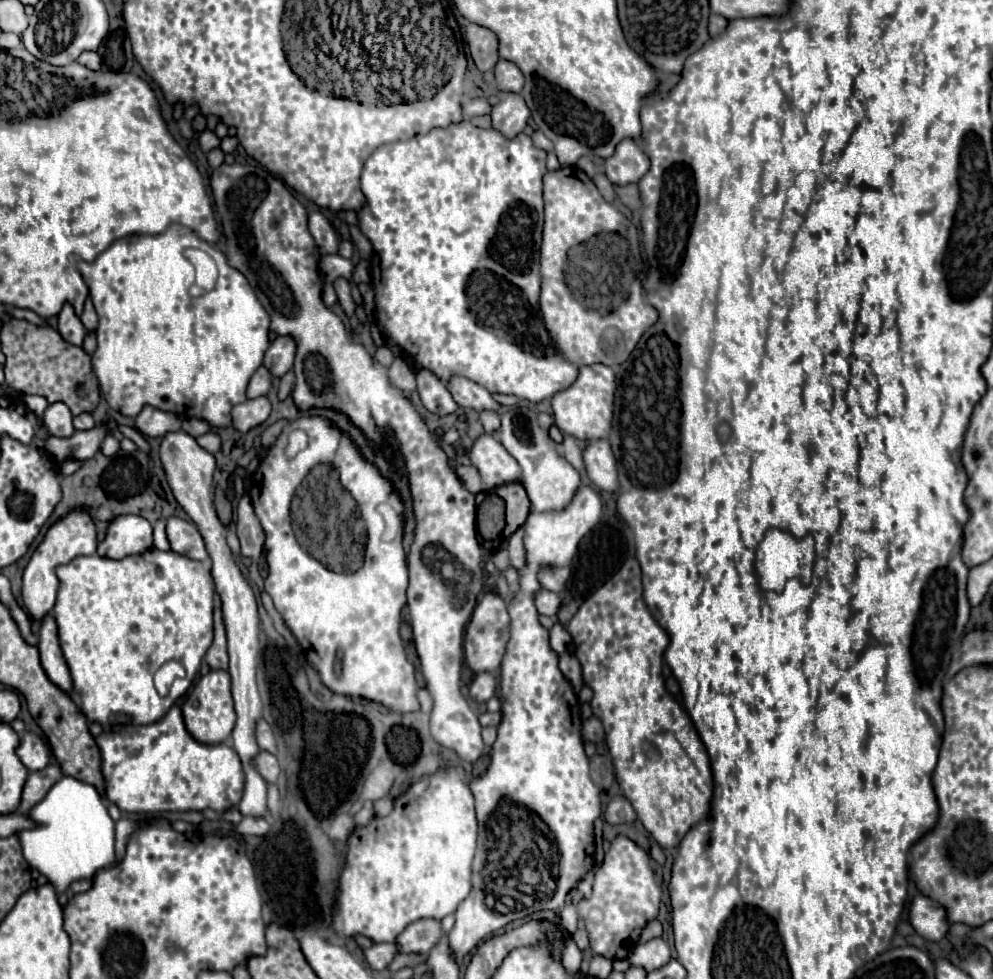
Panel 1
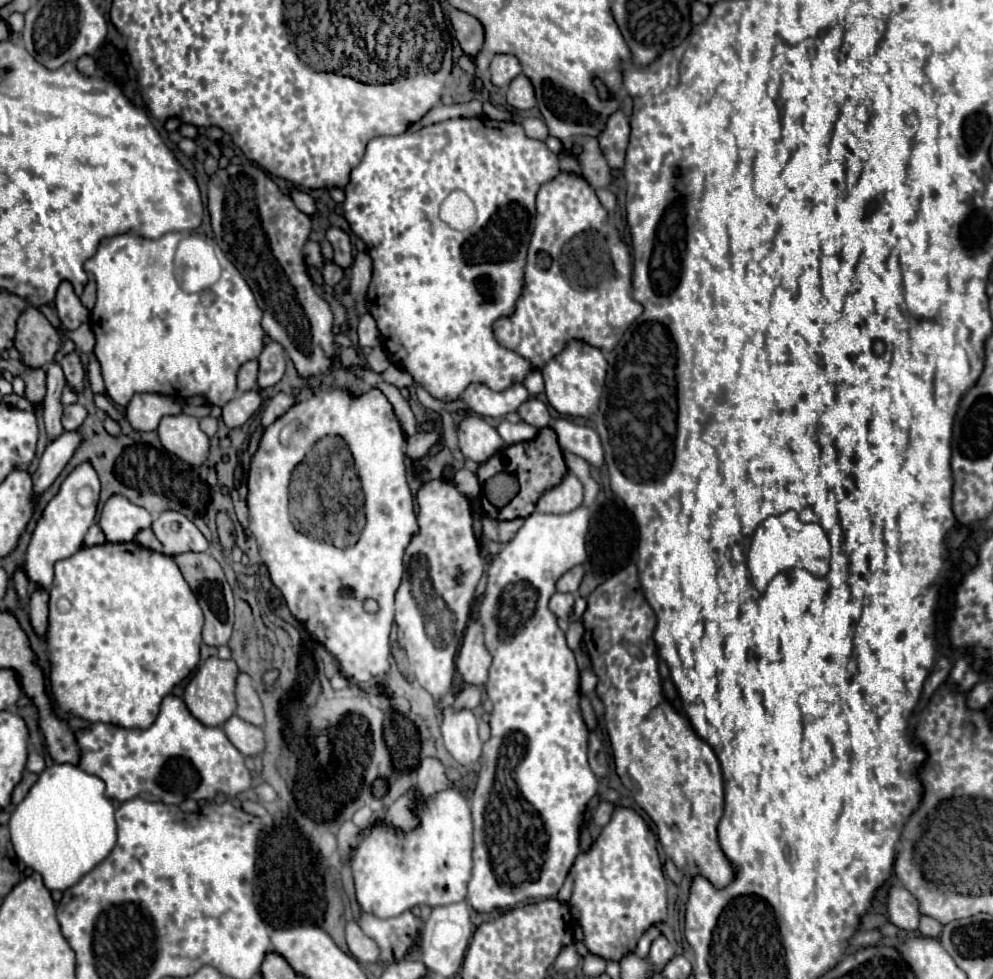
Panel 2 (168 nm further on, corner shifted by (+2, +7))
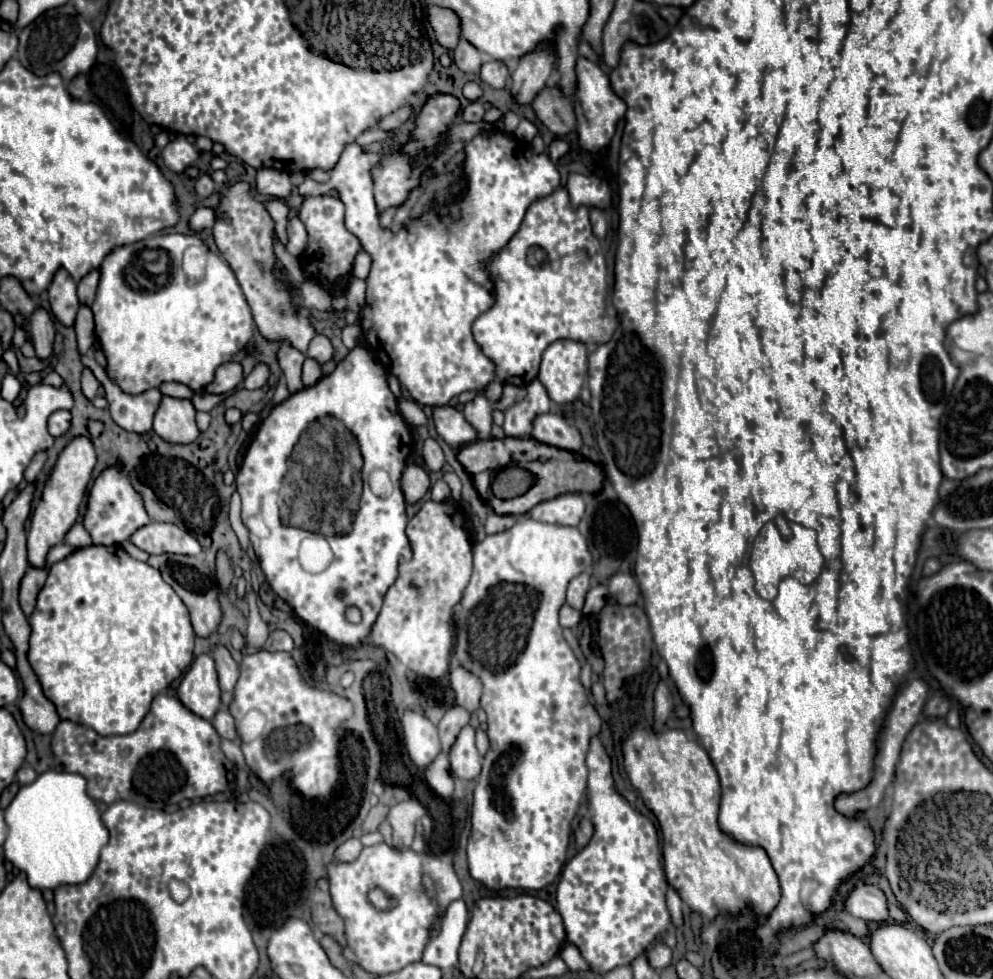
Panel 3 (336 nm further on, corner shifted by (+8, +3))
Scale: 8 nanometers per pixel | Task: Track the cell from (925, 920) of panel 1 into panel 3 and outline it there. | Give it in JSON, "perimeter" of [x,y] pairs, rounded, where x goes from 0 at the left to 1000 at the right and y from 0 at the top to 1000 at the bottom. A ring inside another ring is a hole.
{"perimeter":[[[864,903],[856,911],[852,930],[862,938],[868,938],[872,942],[882,942],[882,944],[888,944],[896,938],[892,913],[884,905],[876,905],[876,903]]]}

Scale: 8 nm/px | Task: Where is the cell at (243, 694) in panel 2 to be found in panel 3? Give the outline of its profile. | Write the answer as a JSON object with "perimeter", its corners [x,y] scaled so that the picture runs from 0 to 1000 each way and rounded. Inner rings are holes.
{"perimeter":[[[218,660],[213,664],[213,670],[218,674],[218,684],[220,684],[220,693],[222,693],[222,703],[224,703],[224,719],[230,723],[236,711],[236,701],[238,695],[242,693],[242,682],[240,678],[234,674],[232,666],[226,660]]]}

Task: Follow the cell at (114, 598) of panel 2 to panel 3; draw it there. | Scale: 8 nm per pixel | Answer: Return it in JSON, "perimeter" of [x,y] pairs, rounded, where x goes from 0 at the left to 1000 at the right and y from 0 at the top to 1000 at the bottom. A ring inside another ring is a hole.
{"perimeter":[[[123,558],[79,560],[68,570],[52,576],[50,584],[48,584],[48,592],[46,592],[44,601],[40,603],[40,607],[38,607],[36,623],[30,629],[30,639],[32,639],[32,650],[30,650],[28,676],[30,676],[32,684],[34,684],[34,688],[38,691],[46,713],[50,717],[54,717],[56,727],[60,729],[62,735],[73,735],[73,737],[79,737],[79,740],[87,740],[87,742],[95,744],[101,752],[135,748],[141,742],[141,735],[145,735],[145,731],[149,729],[149,723],[151,723],[151,717],[155,715],[155,711],[159,707],[167,705],[177,693],[181,693],[183,686],[191,680],[191,676],[195,672],[195,668],[193,668],[195,666],[195,646],[193,646],[193,635],[191,635],[187,617],[181,613],[181,609],[177,609],[175,601],[169,599],[163,592],[161,584],[157,580],[153,580],[147,574],[135,572]]]}

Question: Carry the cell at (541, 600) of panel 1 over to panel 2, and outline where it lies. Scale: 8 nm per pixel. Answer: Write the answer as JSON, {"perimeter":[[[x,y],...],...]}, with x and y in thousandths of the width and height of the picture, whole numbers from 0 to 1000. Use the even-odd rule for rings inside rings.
{"perimeter":[[[560,605],[554,613],[554,623],[562,629],[562,631],[568,631],[572,633],[576,623],[578,623],[578,609],[570,609],[566,605]]]}

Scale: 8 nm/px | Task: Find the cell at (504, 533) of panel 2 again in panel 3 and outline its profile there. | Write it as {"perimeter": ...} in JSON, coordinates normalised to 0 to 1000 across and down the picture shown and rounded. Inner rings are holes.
{"perimeter":[[[493,523],[491,531],[489,531],[489,545],[510,543],[512,539],[516,539],[516,535],[520,535],[520,527],[502,527],[502,525]]]}

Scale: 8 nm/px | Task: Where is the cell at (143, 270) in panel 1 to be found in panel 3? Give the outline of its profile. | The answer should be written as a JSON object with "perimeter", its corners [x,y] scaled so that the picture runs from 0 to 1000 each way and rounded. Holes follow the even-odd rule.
{"perimeter":[[[159,239],[131,251],[117,251],[101,270],[101,290],[93,311],[95,343],[99,345],[107,364],[107,382],[123,396],[123,400],[143,402],[151,396],[159,396],[165,390],[181,390],[195,400],[203,400],[209,392],[213,392],[218,376],[234,370],[234,366],[256,343],[252,313],[234,274],[224,261],[211,257],[207,286],[195,294],[187,292],[181,268],[183,257],[195,247],[201,247],[201,243],[189,239]]]}

